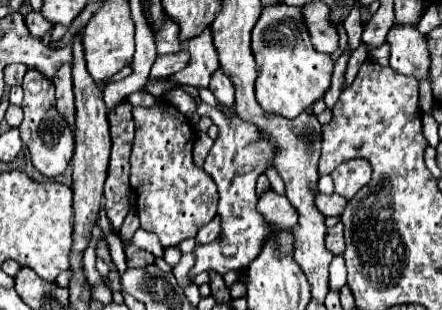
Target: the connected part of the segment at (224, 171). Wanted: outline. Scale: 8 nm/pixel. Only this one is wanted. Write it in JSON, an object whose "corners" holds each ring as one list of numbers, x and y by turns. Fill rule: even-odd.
{"corners":[[174,88,166,92,162,98,164,102,176,106,186,118,190,118,192,112,196,110,200,116,212,118,212,122,218,126,218,138,214,140,206,156,204,172,210,174,210,178,218,186,220,200,218,200,216,214,220,216,220,236,206,246,196,246,194,240,186,240,184,244,180,244,182,252,190,252,190,250,196,252,196,266,190,270,190,276,200,272,210,272,210,270,218,274,226,274,230,270,246,270,252,264,252,260,258,258,266,240,276,232,274,226,268,224,264,216,260,216,260,212,256,210,258,196,254,192,258,176,264,174,268,166,272,166,272,160,276,156,276,146,268,140,268,136,262,136,254,124,242,120,238,114,226,116,218,108,205,103,196,106,194,98,182,88]]}

